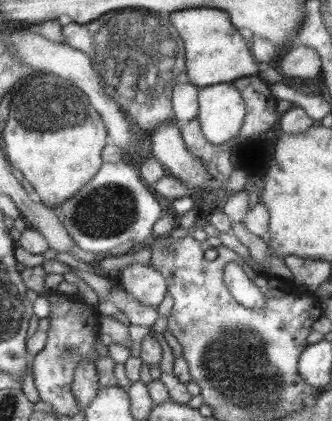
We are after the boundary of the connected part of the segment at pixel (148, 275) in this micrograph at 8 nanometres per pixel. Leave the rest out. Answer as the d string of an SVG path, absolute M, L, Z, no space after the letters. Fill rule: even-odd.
M132 264L123 269L122 283L129 295L146 305L158 307L166 293L168 281L152 264Z

